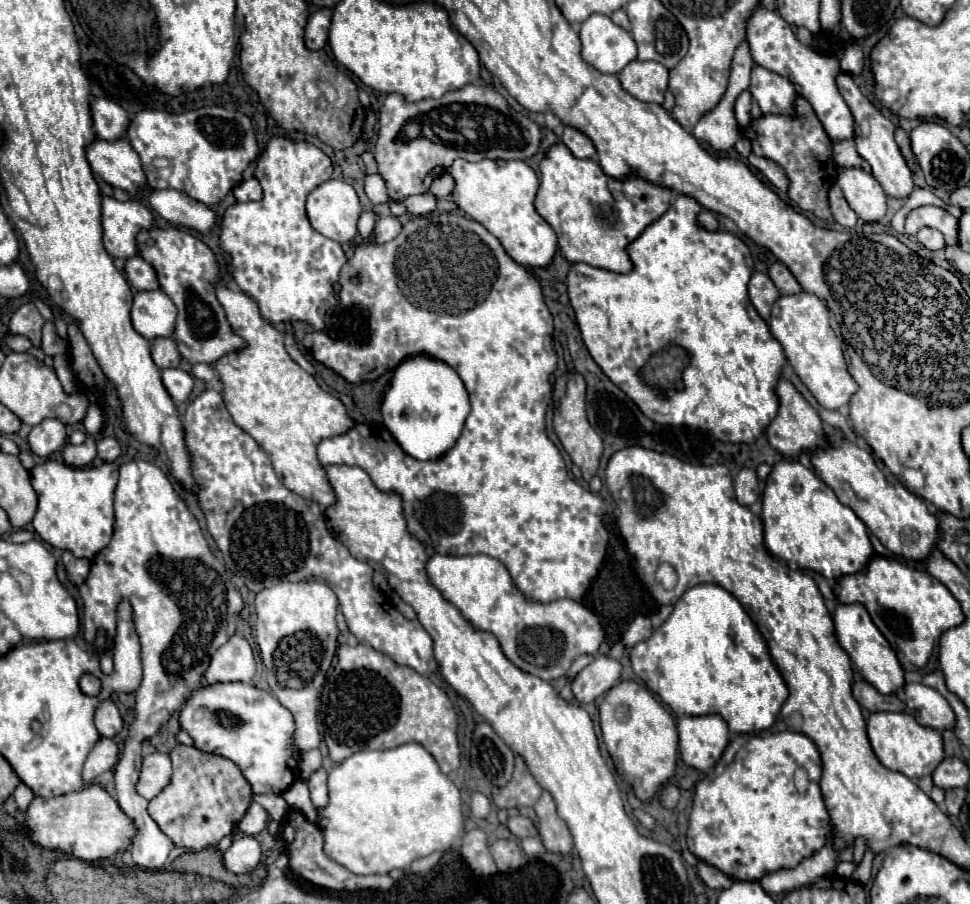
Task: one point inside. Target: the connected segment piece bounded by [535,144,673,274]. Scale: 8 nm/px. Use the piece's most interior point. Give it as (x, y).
(595, 217)

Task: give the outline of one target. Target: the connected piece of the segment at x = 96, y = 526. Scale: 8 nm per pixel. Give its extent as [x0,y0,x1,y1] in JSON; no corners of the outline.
[31,460,117,558]

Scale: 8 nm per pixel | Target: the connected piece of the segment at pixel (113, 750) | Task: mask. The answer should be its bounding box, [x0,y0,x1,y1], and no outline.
[83,738,119,784]

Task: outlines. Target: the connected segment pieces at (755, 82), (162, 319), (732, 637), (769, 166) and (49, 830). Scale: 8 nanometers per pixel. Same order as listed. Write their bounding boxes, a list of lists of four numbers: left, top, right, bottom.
[[749,66,797,114],[131,290,177,340],[631,584,789,734],[749,154,789,192],[25,784,137,862]]

